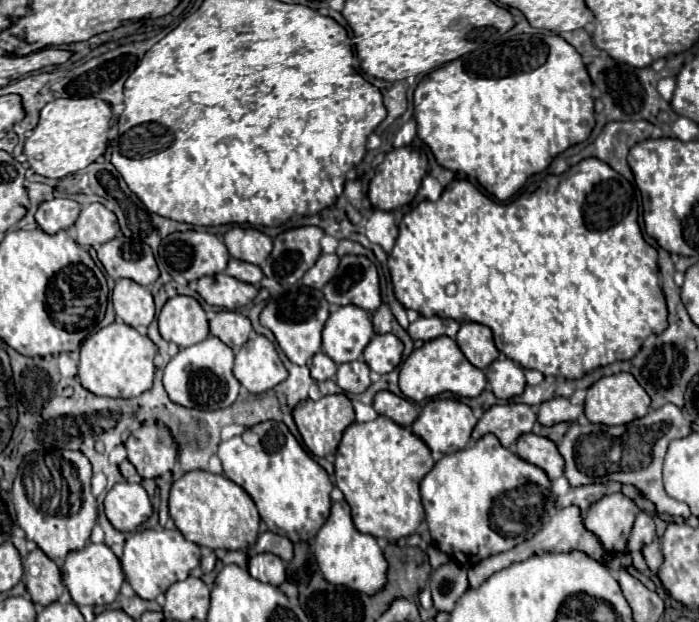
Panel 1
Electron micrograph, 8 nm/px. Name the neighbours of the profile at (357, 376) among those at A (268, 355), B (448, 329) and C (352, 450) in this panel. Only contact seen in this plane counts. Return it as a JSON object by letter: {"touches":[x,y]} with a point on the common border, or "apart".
{"A":"apart","B":"apart","C":"apart"}

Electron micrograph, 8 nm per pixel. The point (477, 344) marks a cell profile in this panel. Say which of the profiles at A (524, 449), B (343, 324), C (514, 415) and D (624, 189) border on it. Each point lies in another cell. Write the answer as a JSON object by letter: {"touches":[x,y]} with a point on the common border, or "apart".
{"A":"apart","B":"apart","C":"apart","D":{"touches":[488,328]}}

